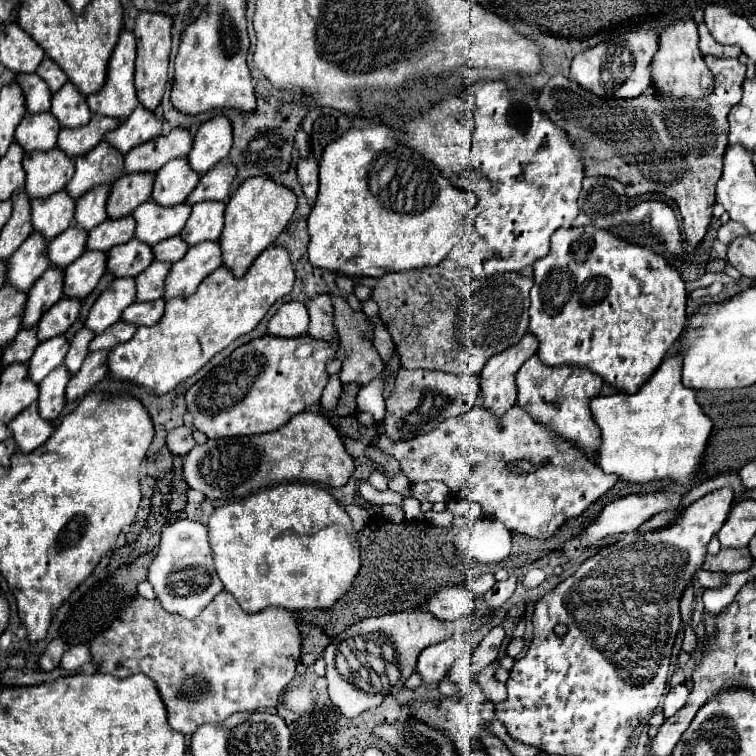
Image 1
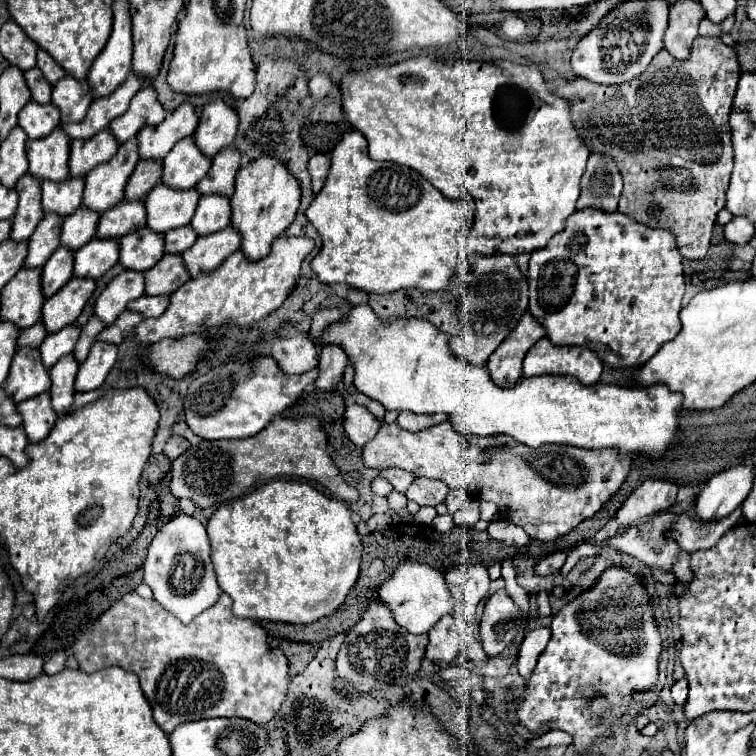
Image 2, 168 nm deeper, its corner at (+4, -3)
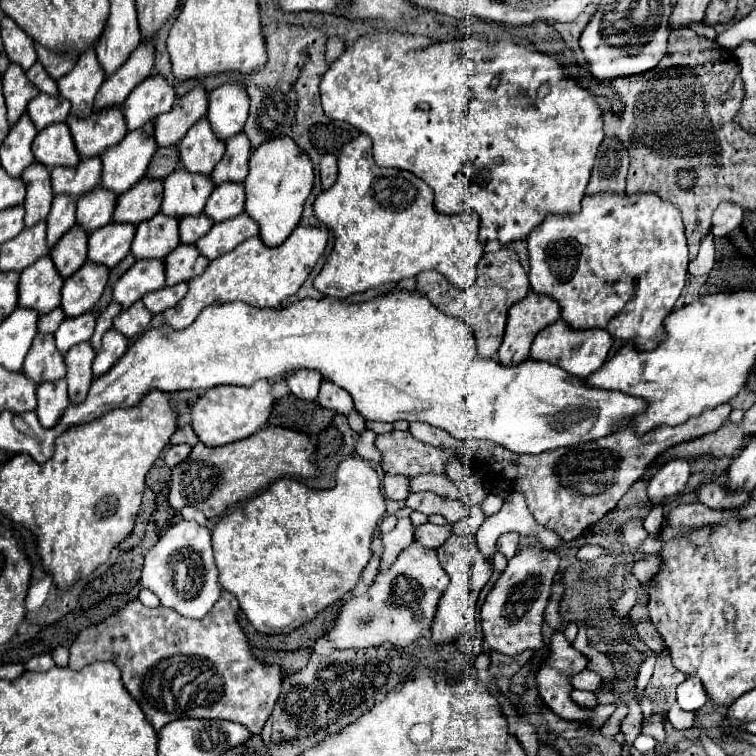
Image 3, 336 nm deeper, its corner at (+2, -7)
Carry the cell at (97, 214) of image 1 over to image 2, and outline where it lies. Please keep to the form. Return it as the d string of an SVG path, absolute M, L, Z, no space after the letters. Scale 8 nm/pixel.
M132 138L118 148L116 158L112 158L112 162L96 166L96 170L88 174L82 194L82 206L92 212L104 214L106 210L120 204L126 180L132 174L136 162L138 162L136 138Z

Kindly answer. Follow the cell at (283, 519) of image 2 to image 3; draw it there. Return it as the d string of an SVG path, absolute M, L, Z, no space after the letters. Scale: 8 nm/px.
M346 458L340 468L338 468L338 484L332 488L332 490L312 490L308 488L306 484L294 480L294 478L282 478L282 480L276 480L270 488L266 488L264 492L260 492L258 496L246 500L242 506L238 506L234 512L230 512L228 516L224 516L218 526L214 528L212 532L212 546L214 546L214 558L216 558L216 566L218 566L218 582L224 590L232 592L238 602L240 602L240 608L242 612L246 614L246 618L250 620L250 624L258 630L258 632L264 632L264 634L288 634L292 630L296 630L298 626L314 620L314 616L318 612L322 612L324 608L328 608L330 604L334 604L336 600L344 598L346 594L350 594L360 576L362 576L362 570L366 568L368 560L372 558L372 550L370 550L370 542L372 542L372 536L374 536L374 530L378 526L378 520L382 520L386 514L386 496L382 492L382 482L380 482L380 476L376 472L376 468L360 458Z

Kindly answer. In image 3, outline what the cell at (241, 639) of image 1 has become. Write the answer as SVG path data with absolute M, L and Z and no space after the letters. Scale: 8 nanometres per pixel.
M226 590L222 592L214 608L198 620L188 620L176 610L164 606L148 608L140 600L128 602L118 614L78 634L78 638L70 646L68 668L80 670L100 660L114 662L122 670L122 682L126 690L140 704L154 730L160 730L164 724L180 718L222 718L240 722L250 732L260 734L282 690L282 676L278 666L260 664L252 658L248 640L236 620L238 610L238 600Z

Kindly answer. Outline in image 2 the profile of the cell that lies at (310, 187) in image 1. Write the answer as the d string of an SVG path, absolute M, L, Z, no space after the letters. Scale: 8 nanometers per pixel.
M314 154L308 162L308 174L312 178L312 192L318 194L324 186L324 180L326 180L326 174L328 174L328 168L330 168L330 158L324 156L324 154Z

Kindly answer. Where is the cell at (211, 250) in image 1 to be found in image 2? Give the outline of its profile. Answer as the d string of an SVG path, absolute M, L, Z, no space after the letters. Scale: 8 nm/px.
M232 226L210 236L200 236L194 242L194 246L182 254L184 268L188 270L190 278L210 274L238 248L240 248L240 234Z

